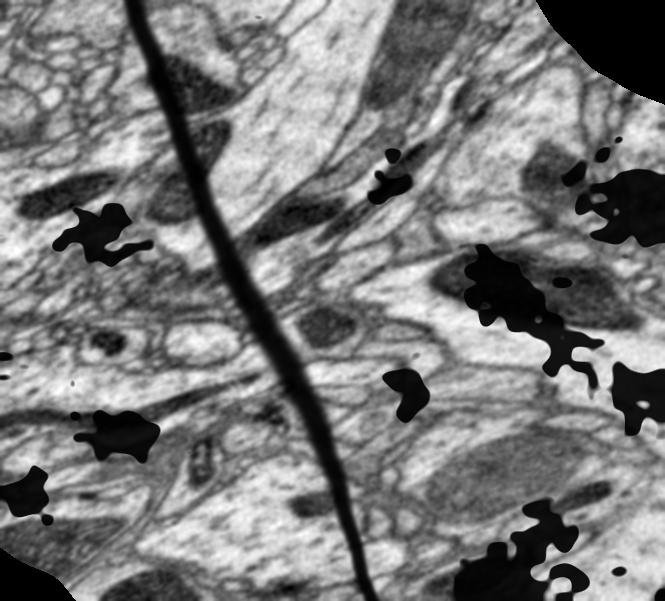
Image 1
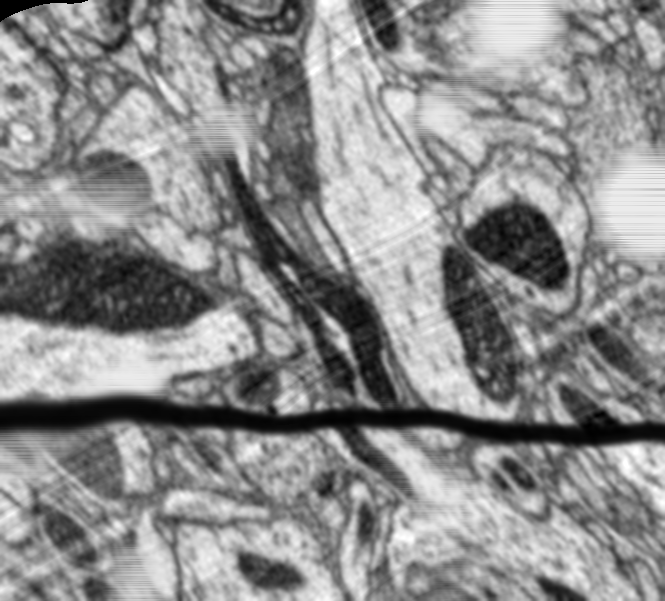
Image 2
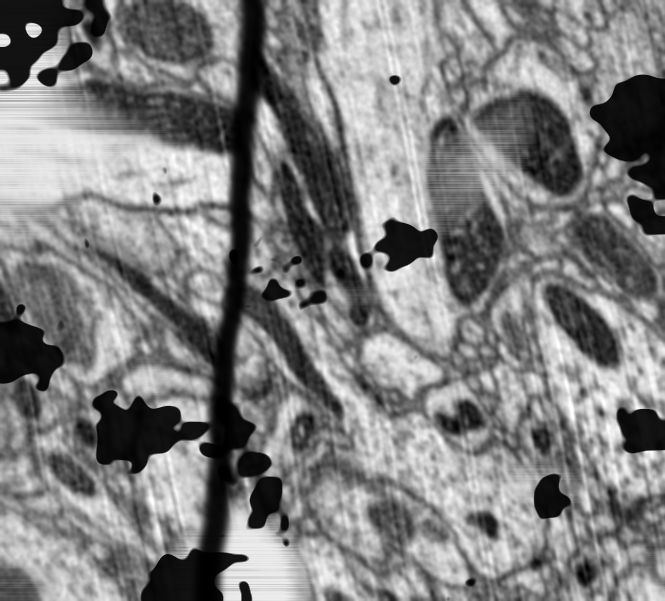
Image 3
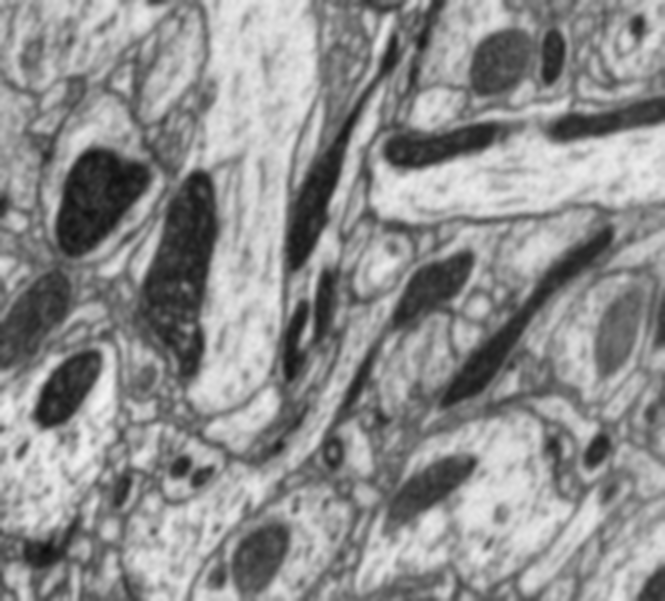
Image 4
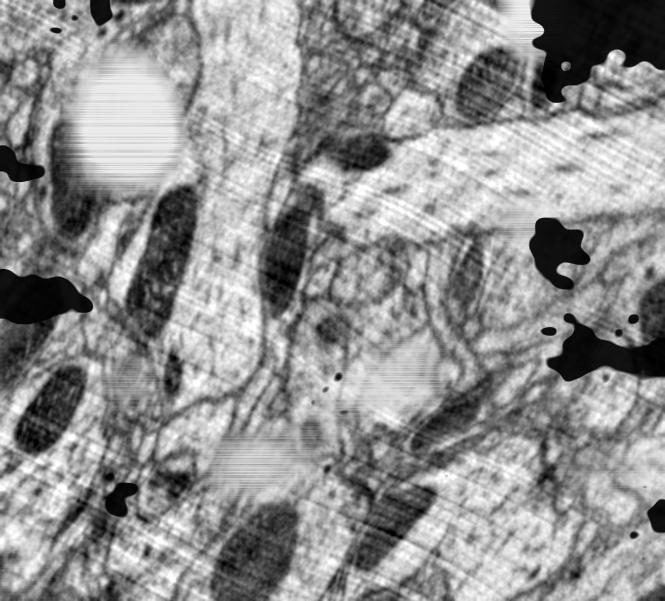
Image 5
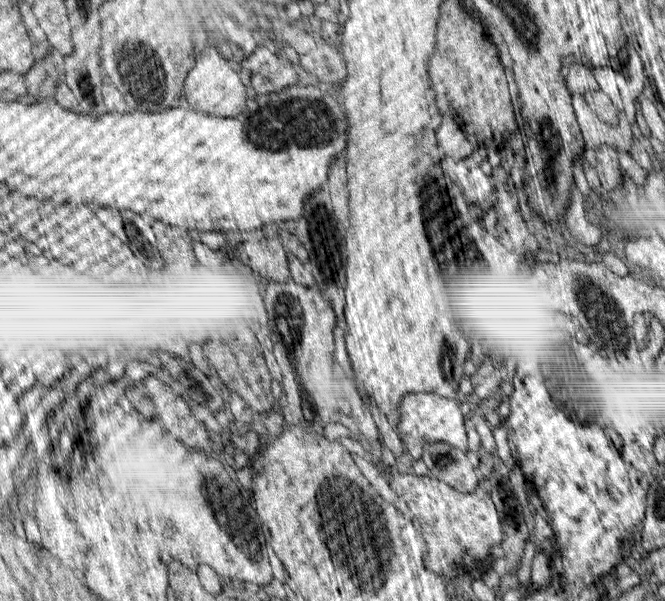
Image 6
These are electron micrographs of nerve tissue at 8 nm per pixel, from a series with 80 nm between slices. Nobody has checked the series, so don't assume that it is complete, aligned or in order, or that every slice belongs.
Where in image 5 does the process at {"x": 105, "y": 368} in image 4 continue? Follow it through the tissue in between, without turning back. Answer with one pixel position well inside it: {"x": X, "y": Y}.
{"x": 54, "y": 422}

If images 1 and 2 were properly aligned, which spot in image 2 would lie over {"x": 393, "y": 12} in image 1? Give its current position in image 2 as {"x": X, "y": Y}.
{"x": 325, "y": 95}

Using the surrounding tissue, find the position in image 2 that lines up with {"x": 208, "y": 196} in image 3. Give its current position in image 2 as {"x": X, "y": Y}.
{"x": 174, "y": 369}

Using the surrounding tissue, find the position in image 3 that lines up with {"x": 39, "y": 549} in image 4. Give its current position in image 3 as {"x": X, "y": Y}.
{"x": 624, "y": 505}

